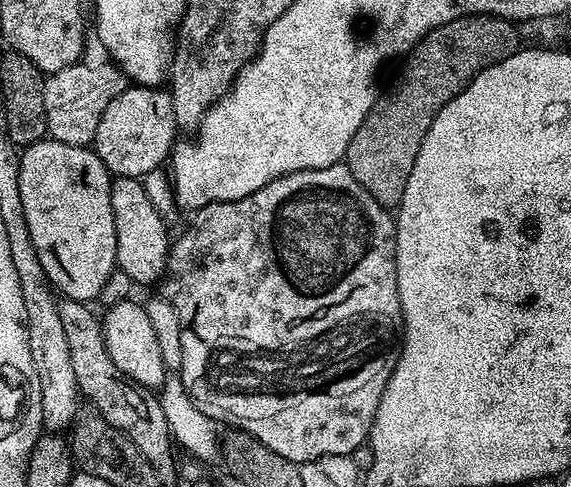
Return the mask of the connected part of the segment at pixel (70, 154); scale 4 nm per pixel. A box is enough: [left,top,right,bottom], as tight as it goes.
[18,139,116,303]

